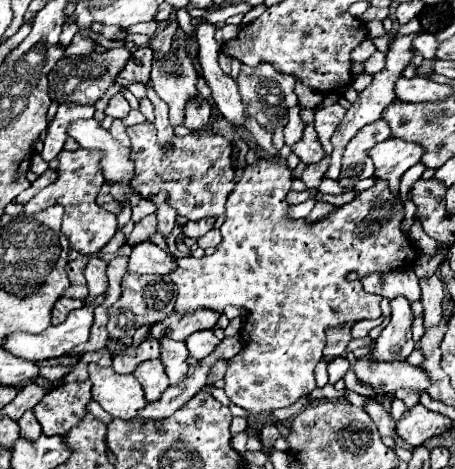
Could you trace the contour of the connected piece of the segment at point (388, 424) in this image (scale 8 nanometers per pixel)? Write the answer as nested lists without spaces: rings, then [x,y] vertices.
[[[370,398],[370,400],[366,402],[364,410],[366,410],[368,416],[374,420],[374,424],[378,426],[378,430],[380,430],[382,436],[392,436],[398,446],[402,446],[402,448],[406,448],[406,450],[412,450],[412,448],[408,448],[408,446],[396,436],[396,432],[394,432],[394,420],[392,420],[392,416],[382,408],[382,404],[378,404],[376,400]]]

